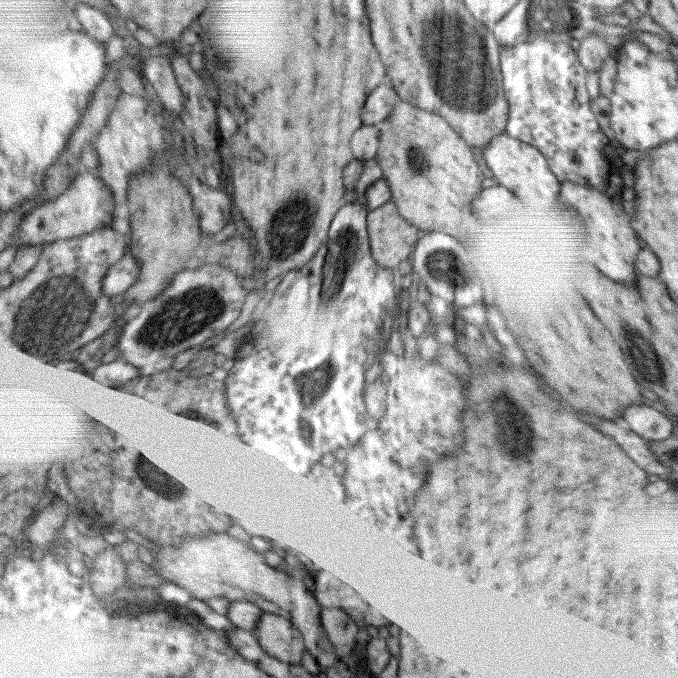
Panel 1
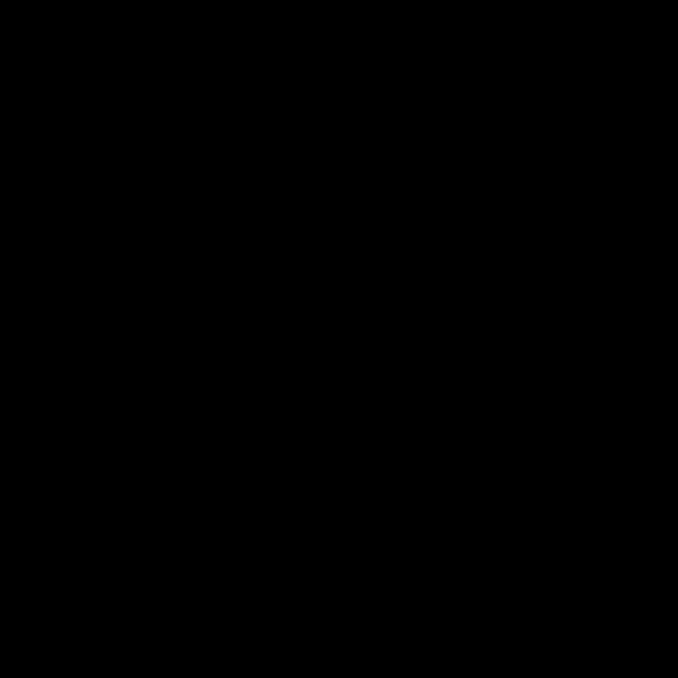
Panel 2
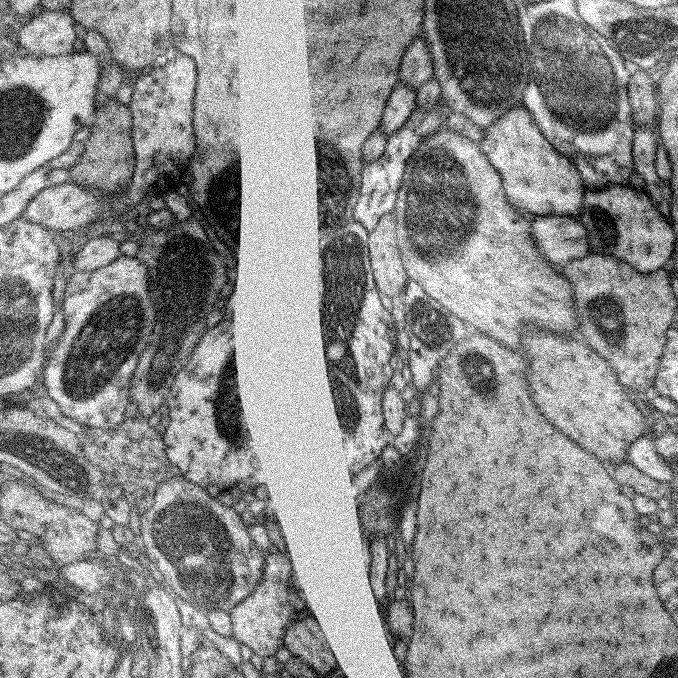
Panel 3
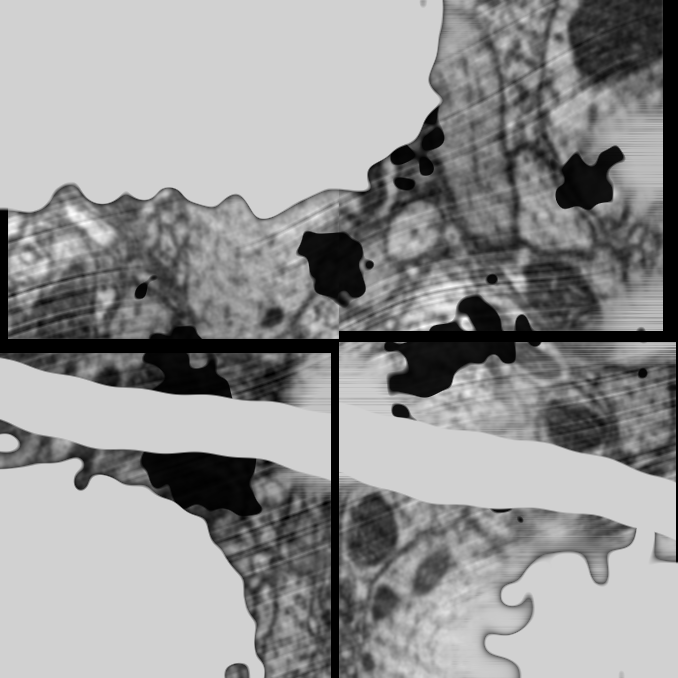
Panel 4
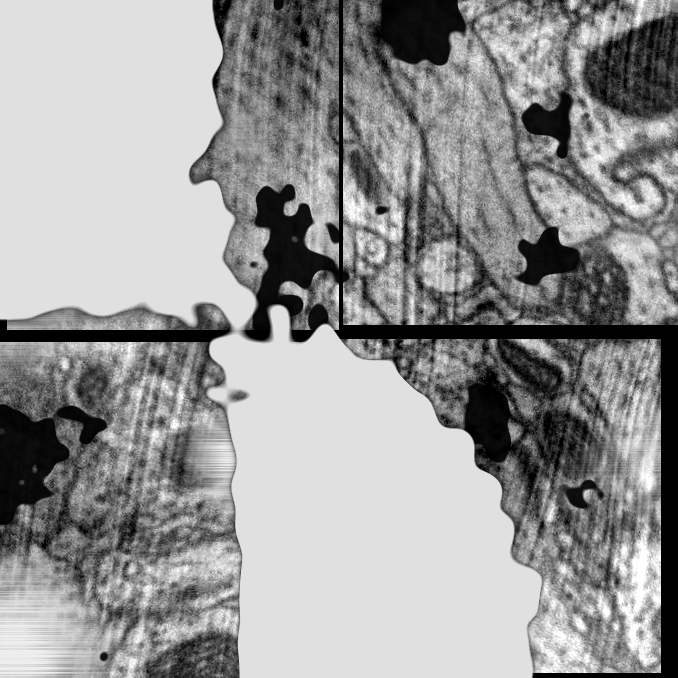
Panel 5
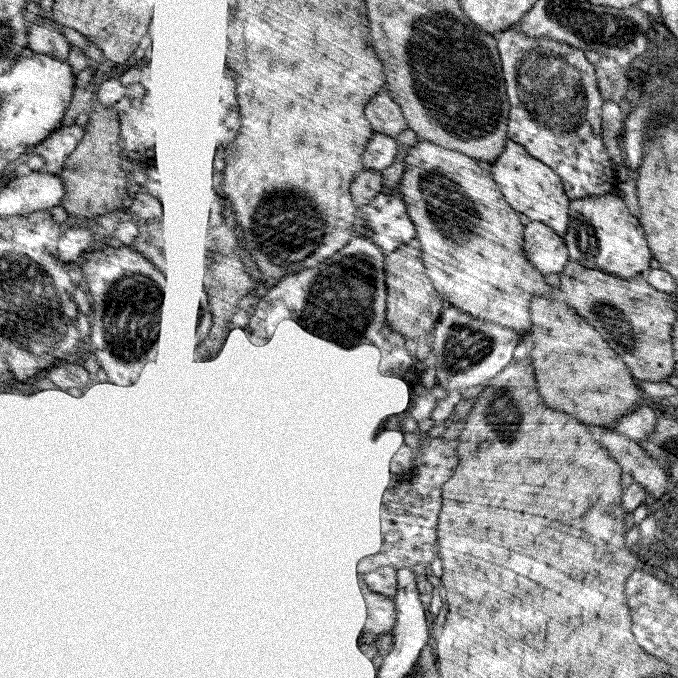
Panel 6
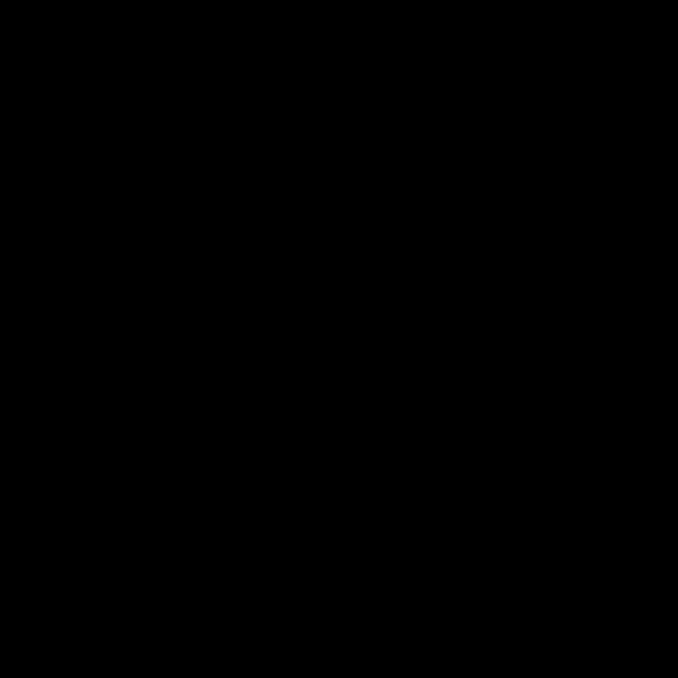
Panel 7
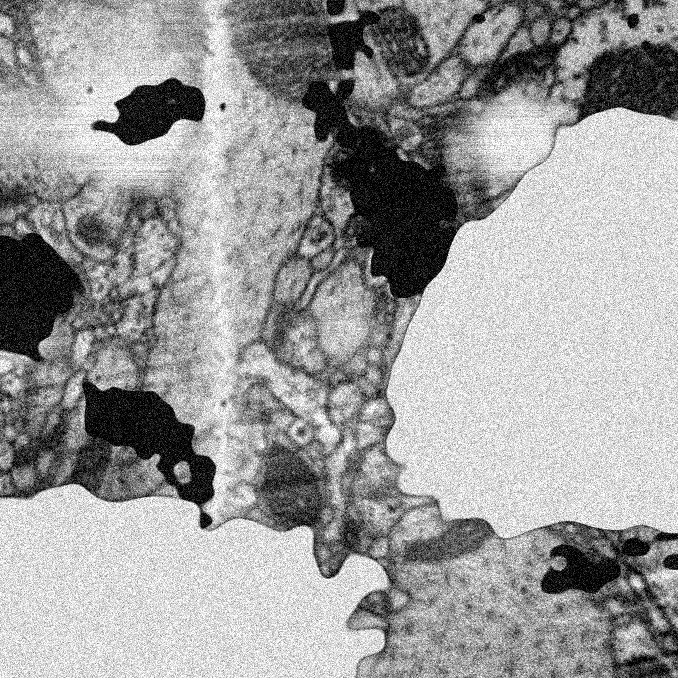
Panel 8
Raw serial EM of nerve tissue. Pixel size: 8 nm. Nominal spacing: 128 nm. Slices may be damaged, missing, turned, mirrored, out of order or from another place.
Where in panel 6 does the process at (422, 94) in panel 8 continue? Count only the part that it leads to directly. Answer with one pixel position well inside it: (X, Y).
(617, 33)

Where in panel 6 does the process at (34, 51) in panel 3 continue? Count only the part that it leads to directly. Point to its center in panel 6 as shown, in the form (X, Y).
(44, 38)

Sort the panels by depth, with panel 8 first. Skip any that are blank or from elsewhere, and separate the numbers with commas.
8, 4, 5, 1, 6, 3

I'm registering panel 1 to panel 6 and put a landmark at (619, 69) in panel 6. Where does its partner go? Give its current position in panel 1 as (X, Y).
(609, 67)

